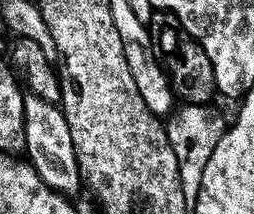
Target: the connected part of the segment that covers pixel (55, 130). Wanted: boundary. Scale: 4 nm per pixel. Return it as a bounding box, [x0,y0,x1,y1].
[24,93,83,197]

